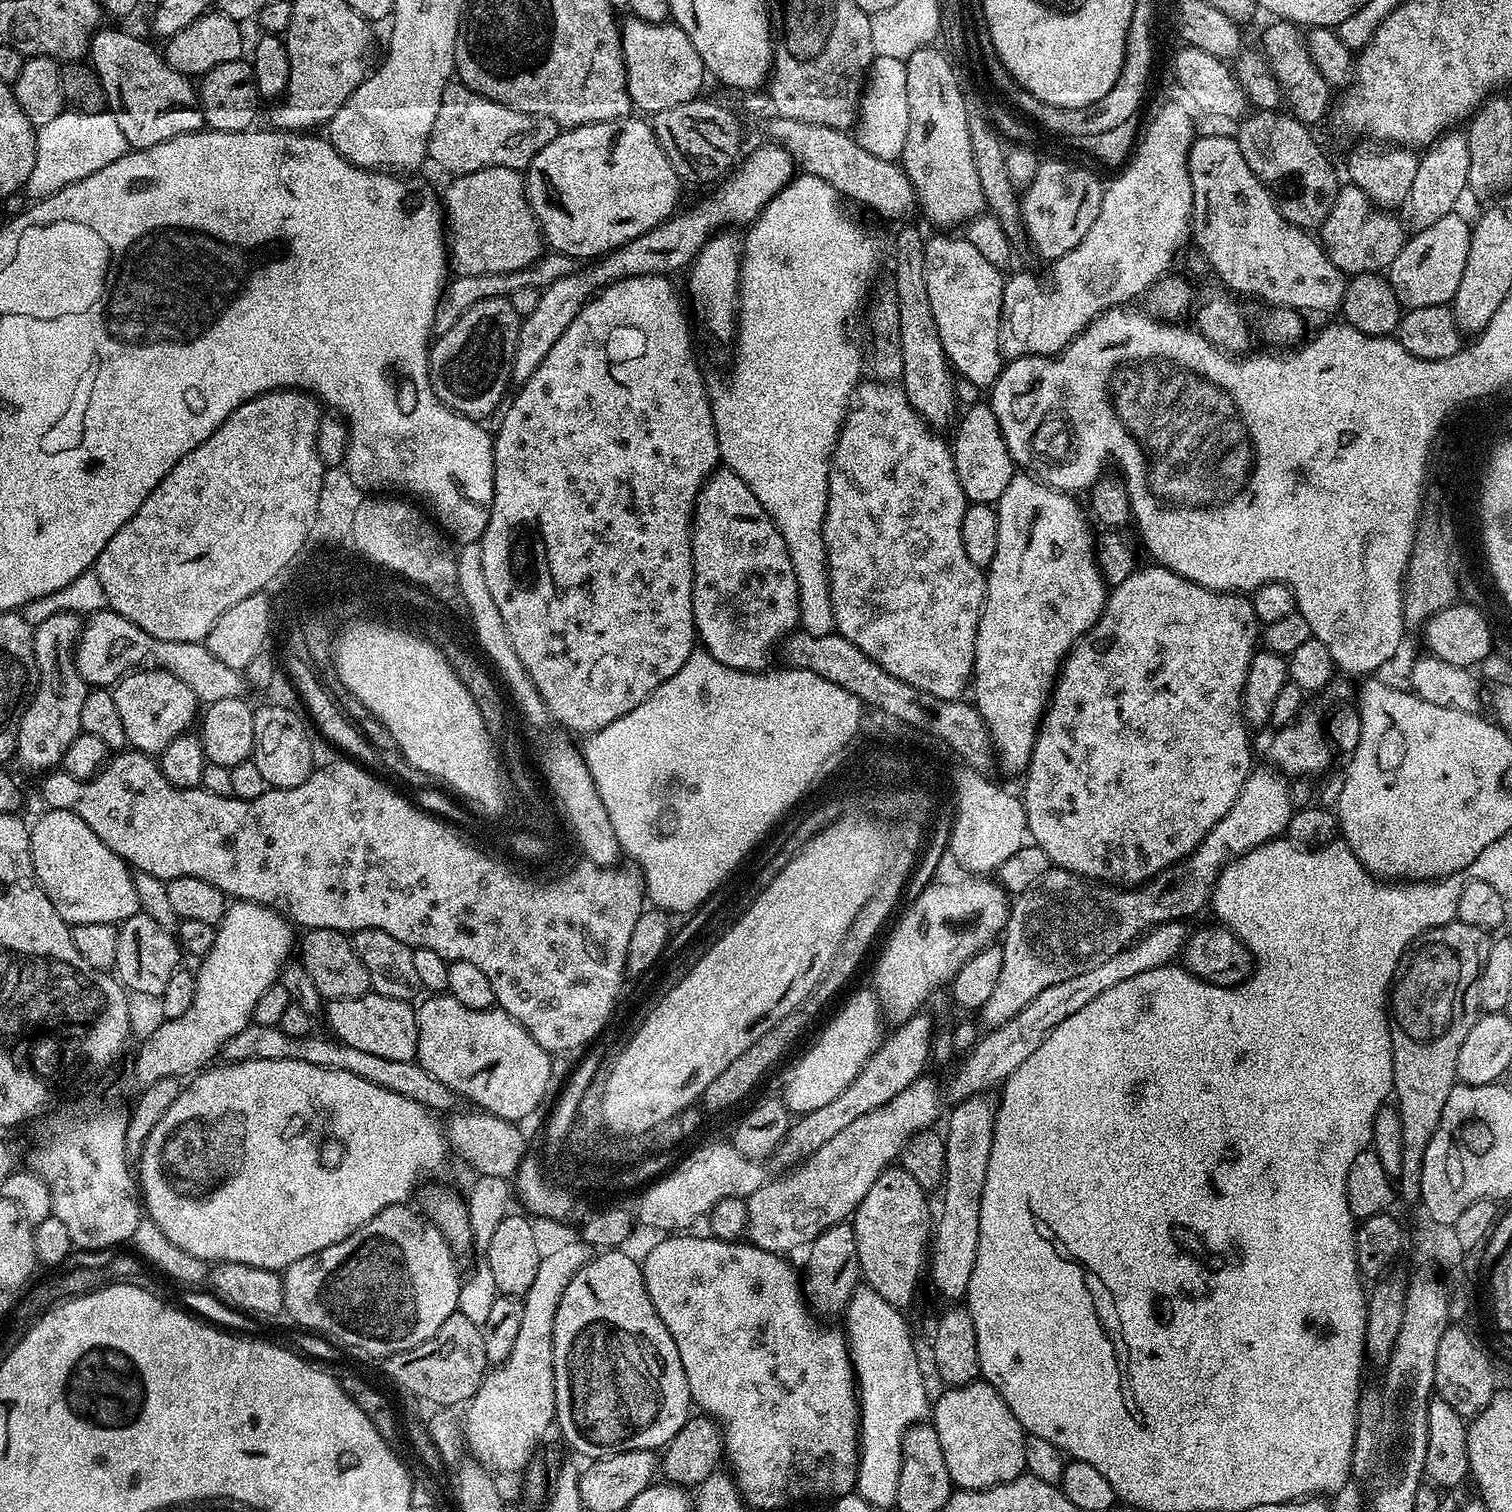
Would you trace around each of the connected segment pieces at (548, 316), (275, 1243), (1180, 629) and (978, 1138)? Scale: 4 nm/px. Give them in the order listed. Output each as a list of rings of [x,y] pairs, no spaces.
[[[764,142],[761,148],[754,149],[747,156],[748,153],[739,161],[735,171],[719,185],[720,192],[714,193],[709,200],[702,201],[690,212],[681,211],[663,220],[646,234],[589,263],[592,264],[589,268],[572,272],[543,289],[538,298],[538,307],[521,319],[518,346],[512,359],[511,383],[519,386],[531,378],[534,370],[542,366],[542,358],[550,354],[550,346],[554,346],[554,342],[566,334],[566,326],[570,326],[584,305],[609,284],[624,280],[627,276],[658,276],[673,274],[679,268],[687,269],[704,244],[717,235],[718,230],[736,226],[732,224],[748,226],[759,220],[761,210],[793,179],[794,165],[786,149],[771,142]]]
[[[246,1060],[237,1064],[220,1062],[195,1073],[187,1083],[181,1087],[174,1102],[170,1102],[162,1118],[158,1118],[140,1148],[138,1187],[147,1219],[152,1220],[158,1230],[162,1230],[162,1234],[178,1246],[178,1250],[186,1250],[186,1254],[194,1254],[194,1258],[205,1262],[238,1262],[271,1272],[288,1268],[298,1262],[298,1258],[306,1258],[326,1246],[334,1246],[334,1242],[342,1242],[342,1238],[354,1234],[354,1230],[370,1222],[370,1218],[386,1206],[411,1201],[412,1191],[421,1187],[420,1179],[442,1171],[450,1157],[448,1138],[432,1109],[410,1098],[402,1098],[402,1094],[382,1090],[374,1086],[374,1082],[366,1082],[366,1078],[358,1078],[358,1074],[350,1074],[346,1070],[310,1066],[310,1062],[297,1060]]]
[[[1137,567],[1126,582],[1115,585],[1108,593],[1104,609],[1096,625],[1081,636],[1075,648],[1064,658],[1056,687],[1048,697],[1036,741],[1024,780],[1024,813],[1028,823],[1031,843],[1046,850],[1049,861],[1067,872],[1076,872],[1090,880],[1098,880],[1117,886],[1139,886],[1148,883],[1159,872],[1179,865],[1188,859],[1198,845],[1210,834],[1212,827],[1223,818],[1226,810],[1234,806],[1242,782],[1252,773],[1252,740],[1248,737],[1250,725],[1244,719],[1244,687],[1250,670],[1250,662],[1258,651],[1258,637],[1262,625],[1254,614],[1254,606],[1247,595],[1234,592],[1215,592],[1198,586],[1168,568]]]
[[[989,1090],[970,1094],[964,1100],[953,1103],[948,1116],[948,1132],[943,1133],[946,1146],[946,1166],[944,1167],[944,1201],[940,1204],[940,1221],[935,1221],[930,1236],[930,1255],[926,1260],[926,1276],[932,1279],[932,1288],[944,1302],[960,1302],[968,1295],[970,1274],[974,1274],[974,1262],[978,1258],[978,1218],[982,1214],[982,1190],[986,1186],[986,1166],[990,1166],[990,1146],[994,1146],[994,1122],[1000,1109],[1000,1101],[995,1091]]]

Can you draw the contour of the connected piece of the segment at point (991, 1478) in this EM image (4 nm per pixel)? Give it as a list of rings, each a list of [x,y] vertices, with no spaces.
[[[977,1378],[970,1384],[963,1384],[957,1388],[945,1387],[944,1393],[940,1397],[934,1400],[934,1403],[930,1408],[930,1423],[933,1430],[938,1434],[939,1445],[942,1446],[942,1455],[945,1458],[946,1467],[949,1471],[949,1476],[952,1479],[953,1485],[957,1489],[969,1492],[970,1490],[982,1490],[983,1488],[993,1488],[999,1484],[1005,1484],[1010,1482],[1014,1478],[1025,1475],[1026,1472],[1026,1446],[1024,1441],[1026,1439],[1026,1433],[1024,1427],[1018,1422],[1018,1418],[1014,1418],[1014,1414],[1010,1410],[1010,1406],[1006,1406],[1006,1402],[1002,1398],[1002,1394],[994,1386],[990,1386],[987,1380],[983,1378]]]

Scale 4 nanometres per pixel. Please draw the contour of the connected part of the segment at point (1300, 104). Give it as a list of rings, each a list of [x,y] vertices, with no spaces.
[[[1276,18],[1271,23],[1272,25],[1261,34],[1259,47],[1263,51],[1264,59],[1268,61],[1274,78],[1280,83],[1283,103],[1295,120],[1316,126],[1328,112],[1328,103],[1334,96],[1333,89],[1329,88],[1326,78],[1322,78],[1318,66],[1314,66],[1308,53],[1305,33],[1290,20]]]

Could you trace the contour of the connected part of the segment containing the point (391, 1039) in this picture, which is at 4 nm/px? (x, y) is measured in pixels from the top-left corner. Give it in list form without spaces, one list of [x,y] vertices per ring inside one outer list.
[[[369,991],[366,996],[359,996],[358,998],[342,998],[341,1000],[330,1000],[327,1001],[326,1004],[326,1012],[328,1008],[328,1024],[332,1027],[331,1035],[335,1037],[335,1039],[339,1040],[340,1043],[345,1044],[346,1046],[354,1046],[354,1050],[366,1050],[366,1054],[378,1054],[378,1058],[390,1058],[391,1060],[416,1060],[416,1047],[418,1046],[418,1026],[416,1025],[416,1008],[413,1007],[409,1001],[399,1000],[398,998],[386,998],[385,996],[379,996],[377,992]]]

